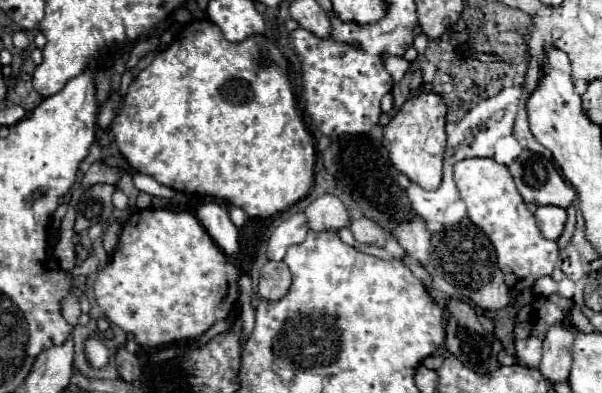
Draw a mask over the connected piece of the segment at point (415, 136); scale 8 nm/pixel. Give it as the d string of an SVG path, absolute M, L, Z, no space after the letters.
M422 93L408 99L396 117L384 127L382 145L390 153L392 165L402 171L410 181L418 183L424 189L436 189L442 181L442 155L446 147L446 105L436 93Z

